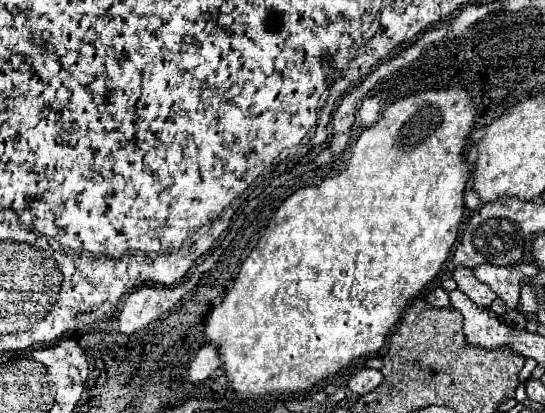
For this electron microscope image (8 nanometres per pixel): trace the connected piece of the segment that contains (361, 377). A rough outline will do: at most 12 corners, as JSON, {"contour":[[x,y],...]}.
{"contour":[[359,370],[347,382],[355,394],[367,394],[381,384],[379,370]]}

